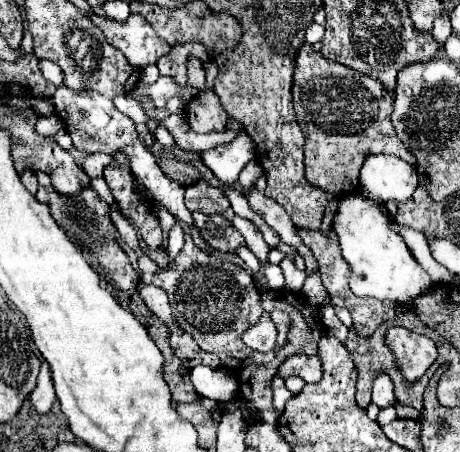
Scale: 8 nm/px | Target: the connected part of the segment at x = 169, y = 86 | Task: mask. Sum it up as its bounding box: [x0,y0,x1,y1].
[132,76,190,108]

